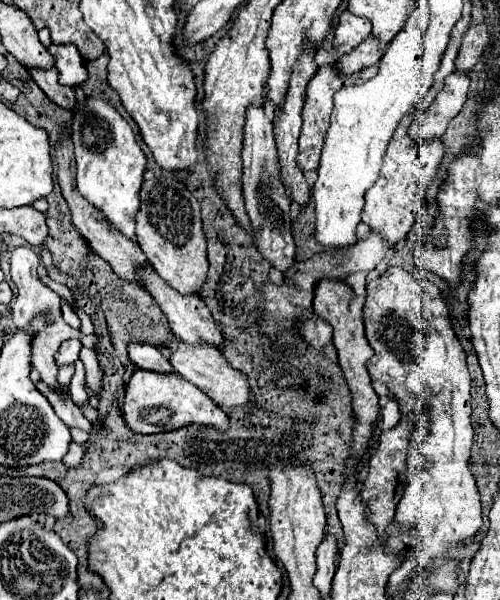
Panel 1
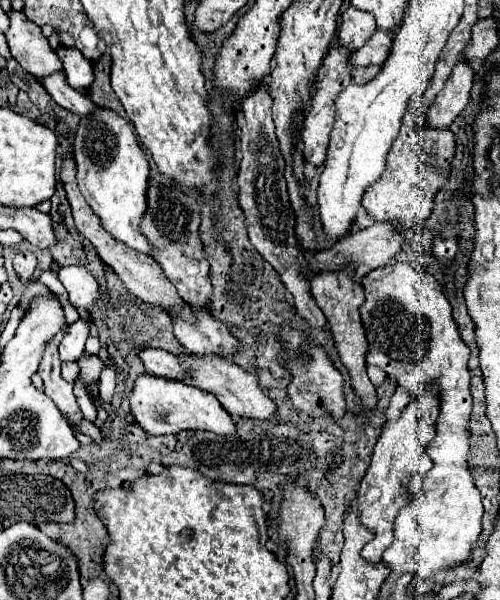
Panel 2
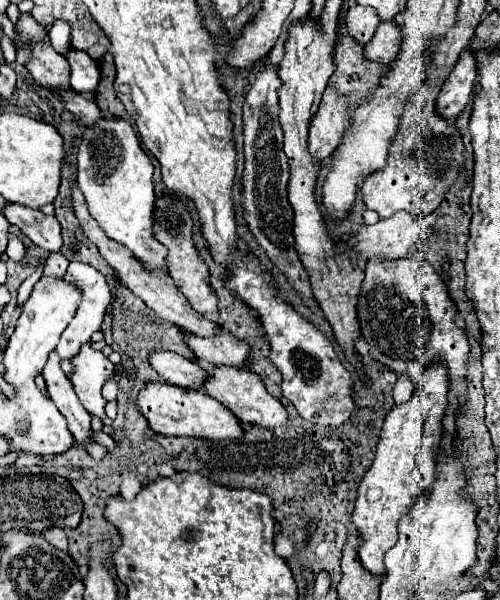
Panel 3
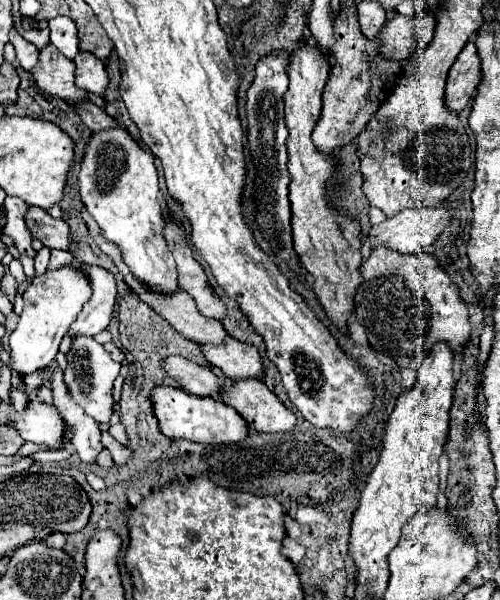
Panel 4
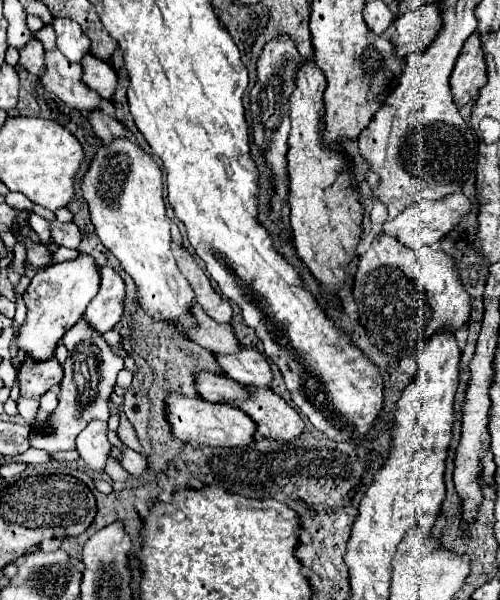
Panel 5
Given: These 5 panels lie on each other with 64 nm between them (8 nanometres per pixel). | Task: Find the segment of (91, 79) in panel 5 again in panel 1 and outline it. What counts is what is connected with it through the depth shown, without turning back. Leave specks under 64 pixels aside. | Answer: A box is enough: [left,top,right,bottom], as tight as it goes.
[48,44,88,88]

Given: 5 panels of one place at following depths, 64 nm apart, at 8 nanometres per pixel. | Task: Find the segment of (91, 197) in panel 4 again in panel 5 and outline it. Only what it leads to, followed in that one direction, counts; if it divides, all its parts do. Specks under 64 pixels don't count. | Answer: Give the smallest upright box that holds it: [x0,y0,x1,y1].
[82,138,196,344]

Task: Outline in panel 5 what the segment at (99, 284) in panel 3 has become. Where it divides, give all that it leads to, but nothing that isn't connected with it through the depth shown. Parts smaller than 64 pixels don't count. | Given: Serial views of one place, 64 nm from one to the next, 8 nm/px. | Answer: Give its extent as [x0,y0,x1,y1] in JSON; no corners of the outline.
[84,266,126,332]

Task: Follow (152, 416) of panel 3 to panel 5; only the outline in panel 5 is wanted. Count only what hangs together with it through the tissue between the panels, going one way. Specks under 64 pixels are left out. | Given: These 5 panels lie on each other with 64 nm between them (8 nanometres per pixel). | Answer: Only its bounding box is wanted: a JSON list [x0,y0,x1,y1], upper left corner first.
[168,394,256,448]

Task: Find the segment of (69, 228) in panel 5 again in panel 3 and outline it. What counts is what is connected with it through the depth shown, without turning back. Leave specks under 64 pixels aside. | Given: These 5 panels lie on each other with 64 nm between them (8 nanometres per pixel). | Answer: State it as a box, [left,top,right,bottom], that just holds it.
[4,204,62,252]

